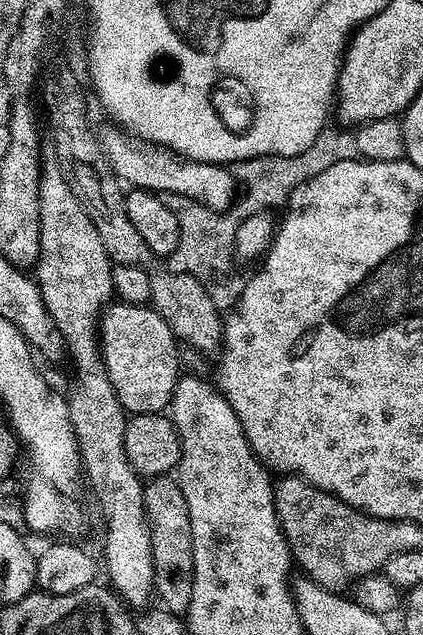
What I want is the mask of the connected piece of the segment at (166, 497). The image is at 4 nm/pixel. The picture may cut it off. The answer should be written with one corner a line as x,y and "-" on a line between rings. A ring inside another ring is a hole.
160,476
146,483
143,499
151,532
150,543
153,544
154,593
163,601
160,602
162,609
171,614
186,615
189,600
193,600
195,565
192,563
192,526
184,493
176,479

